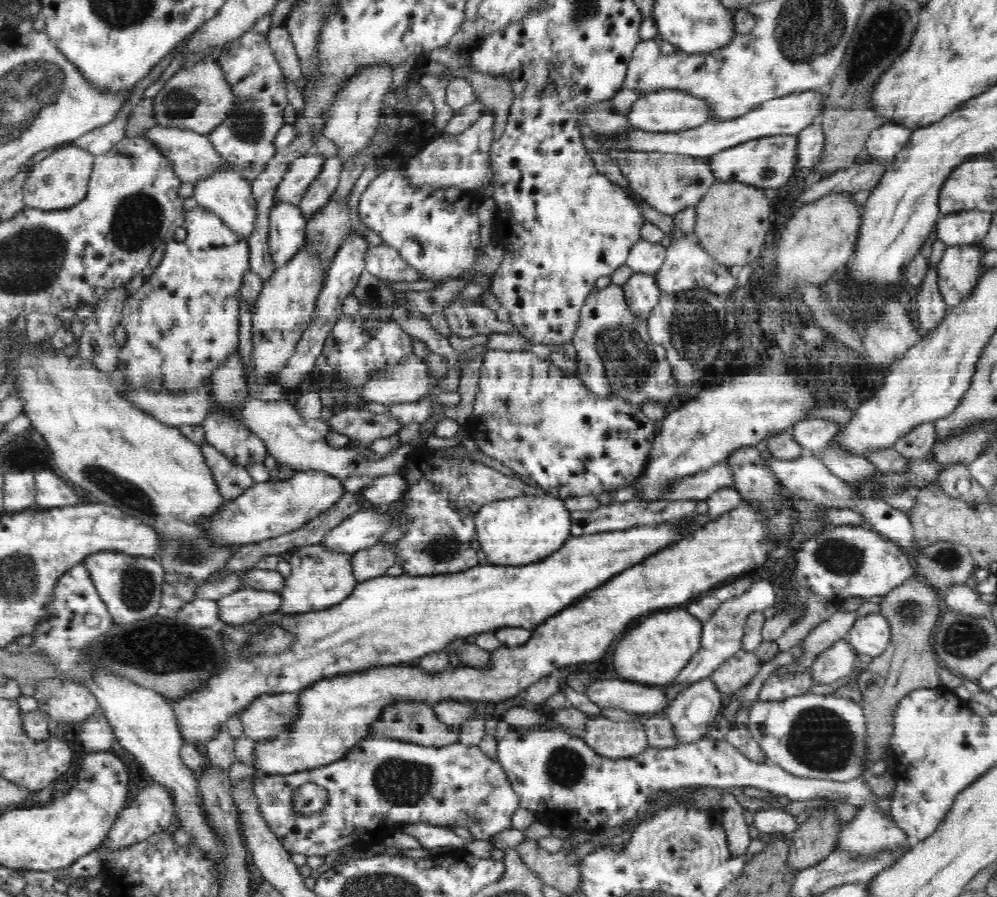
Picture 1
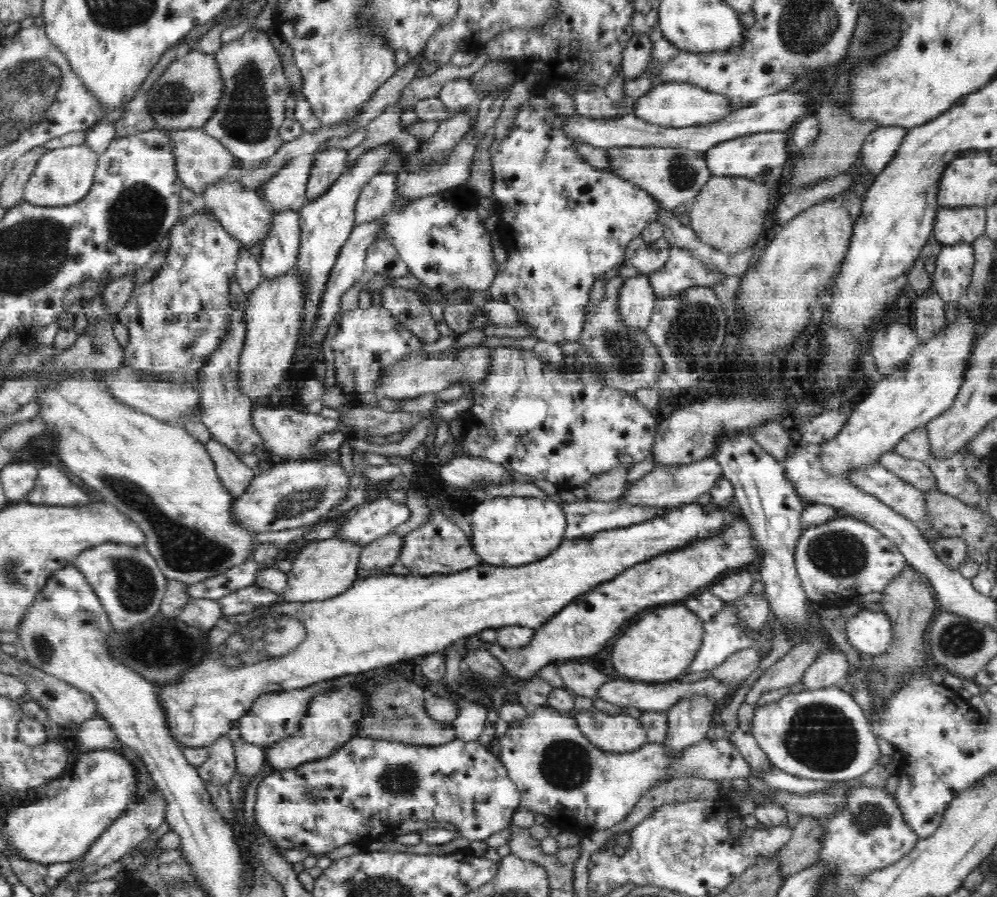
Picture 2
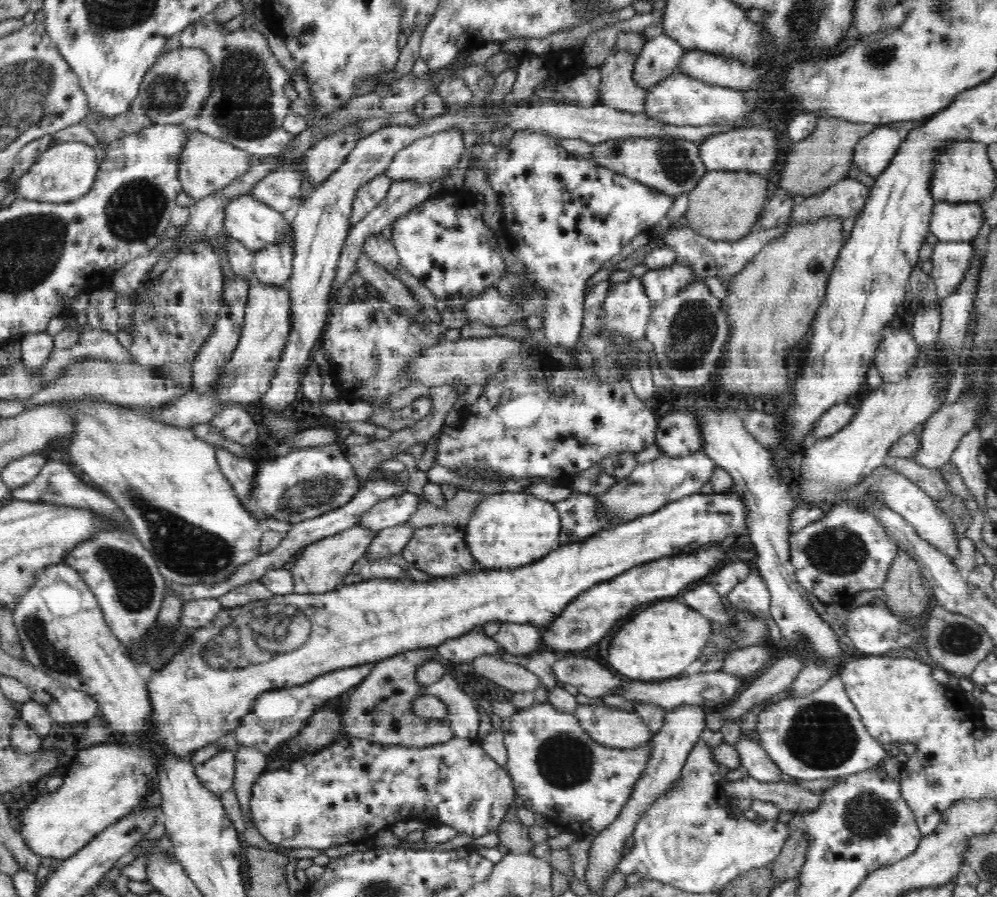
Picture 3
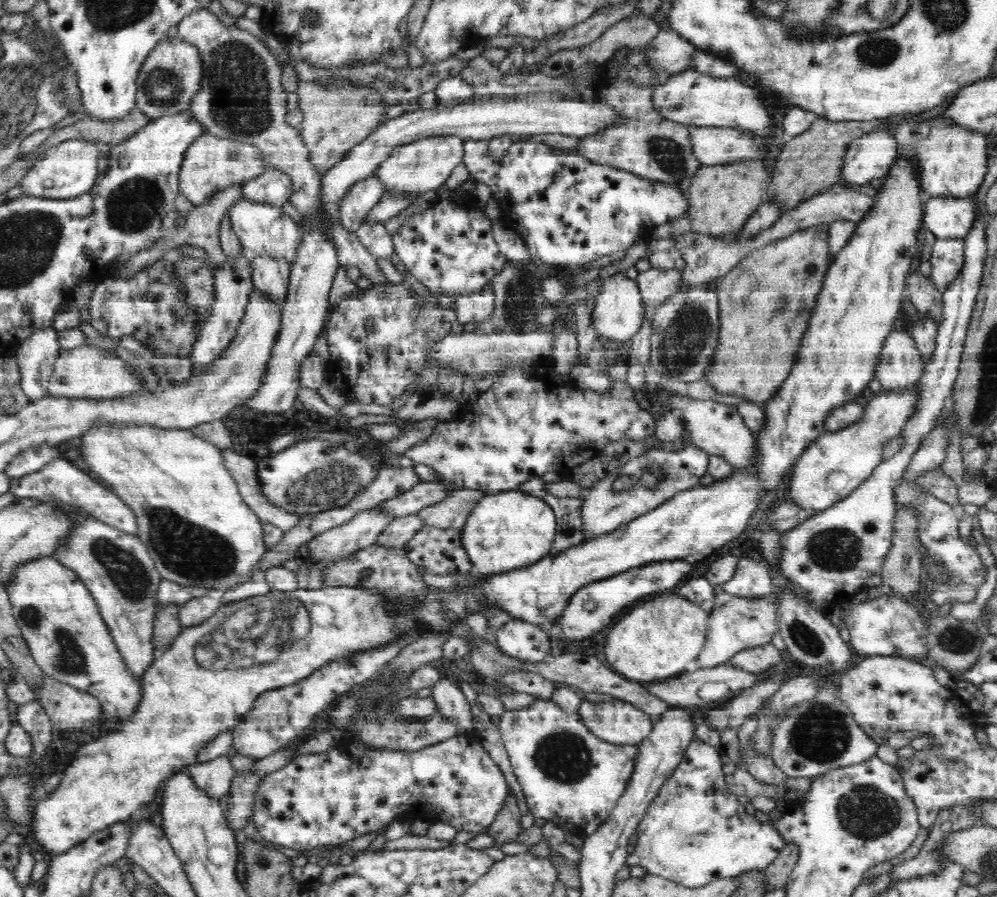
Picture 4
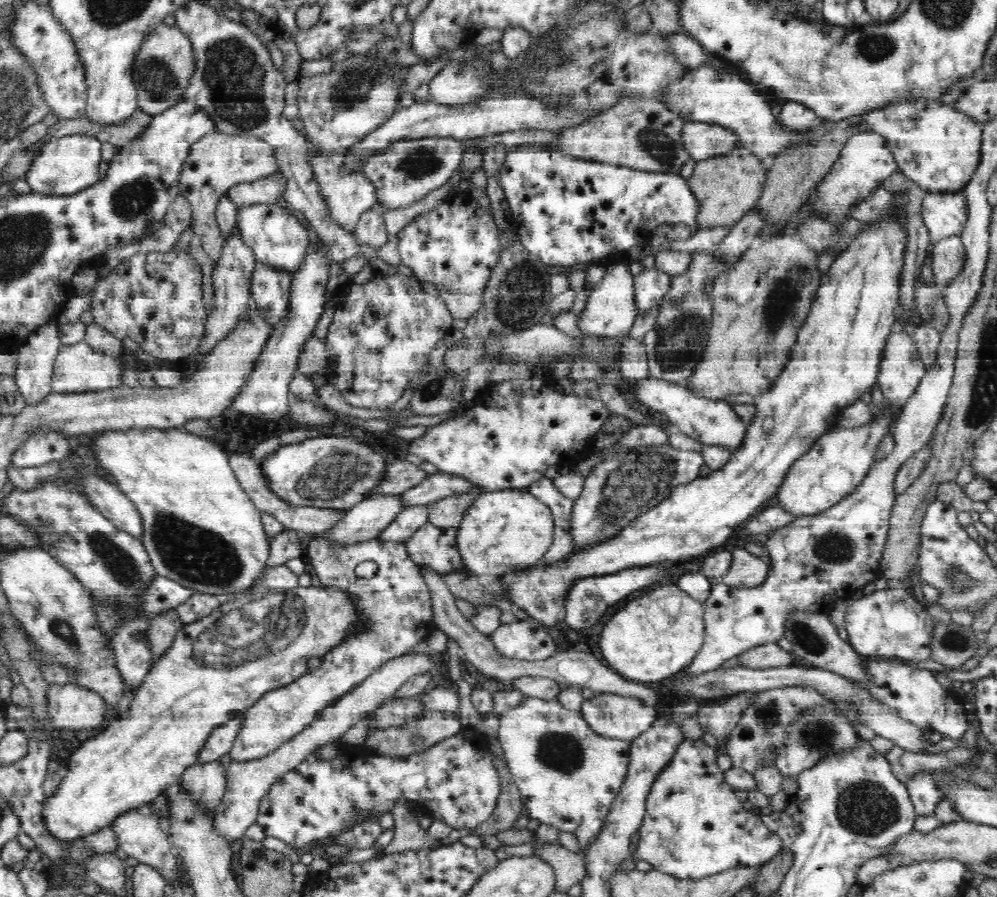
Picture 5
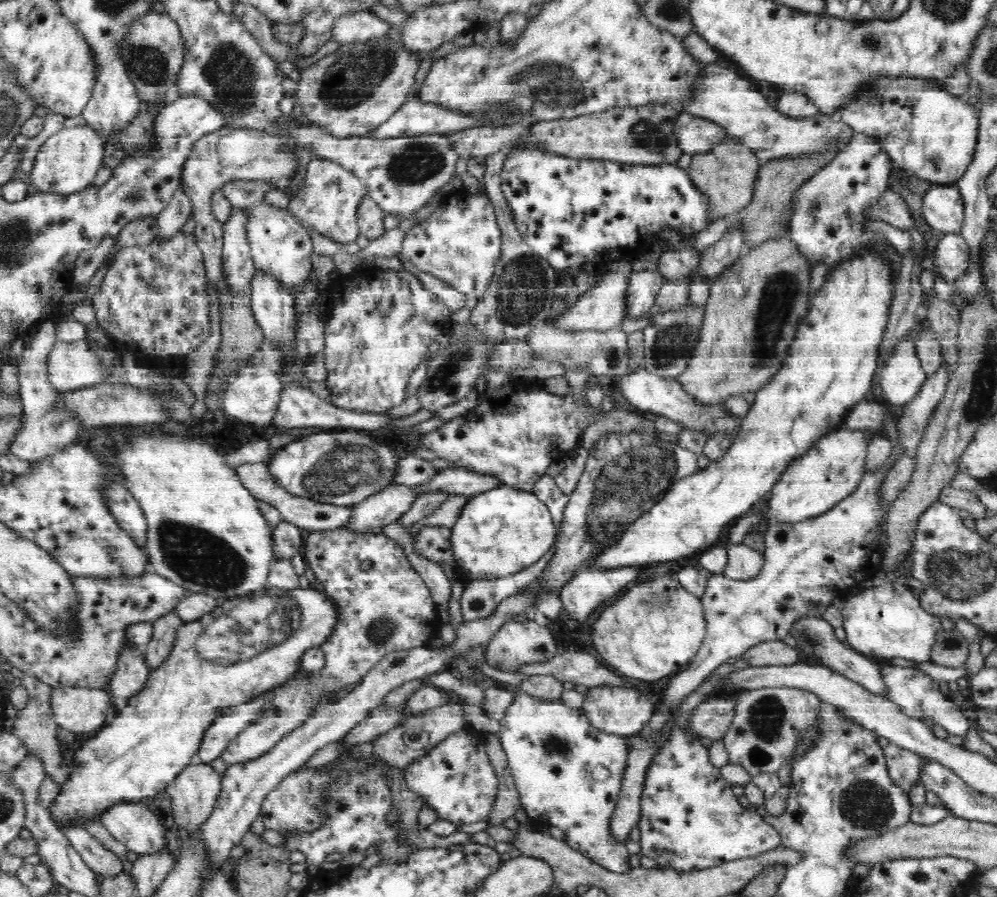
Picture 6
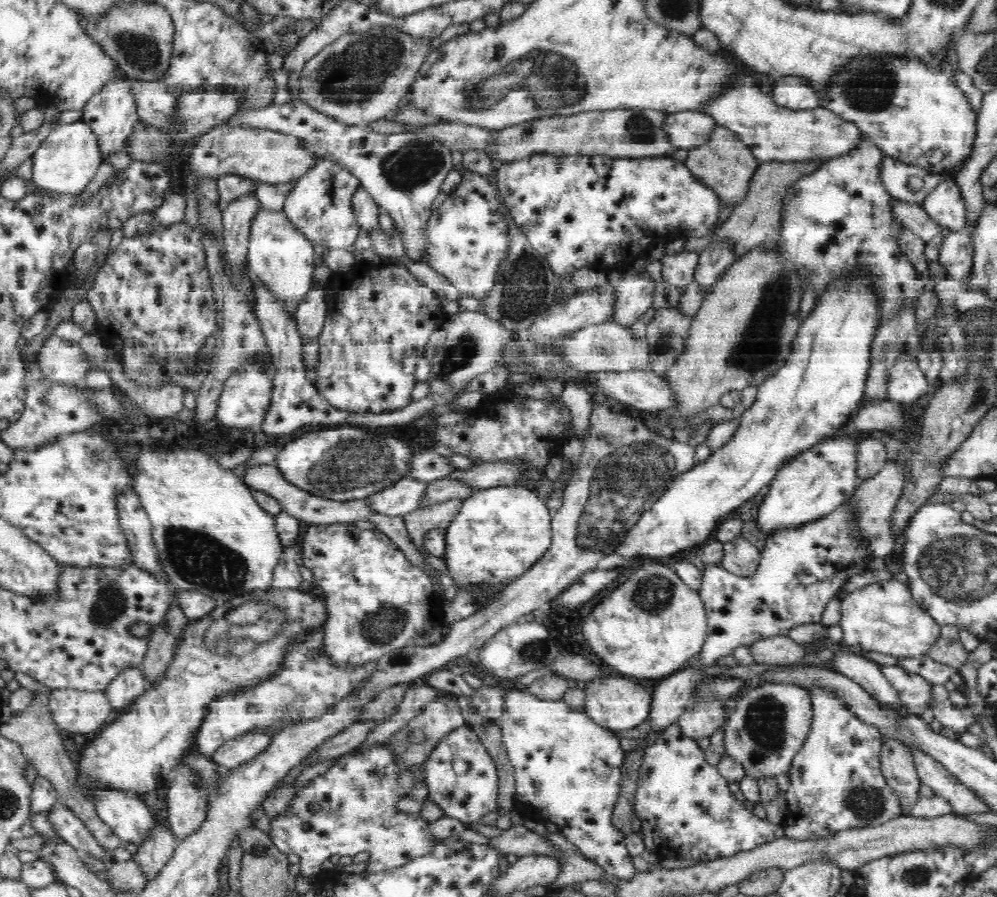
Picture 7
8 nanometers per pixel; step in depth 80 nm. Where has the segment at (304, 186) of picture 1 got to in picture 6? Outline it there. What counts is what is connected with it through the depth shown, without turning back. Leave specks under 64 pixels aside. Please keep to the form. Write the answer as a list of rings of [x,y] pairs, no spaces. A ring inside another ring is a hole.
[[[238,180],[228,183],[221,191],[234,210],[250,208],[252,205],[264,202],[264,195],[268,190],[276,189],[274,185],[262,180]]]

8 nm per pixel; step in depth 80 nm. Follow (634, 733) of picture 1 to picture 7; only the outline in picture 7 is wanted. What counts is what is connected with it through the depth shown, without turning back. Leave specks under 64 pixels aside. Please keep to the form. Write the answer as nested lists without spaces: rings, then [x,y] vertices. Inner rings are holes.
[[[604,676],[594,678],[586,683],[585,704],[582,709],[599,727],[607,728],[613,732],[630,730],[640,726],[648,720],[649,713],[653,708],[653,694],[644,686],[620,678],[620,676]]]

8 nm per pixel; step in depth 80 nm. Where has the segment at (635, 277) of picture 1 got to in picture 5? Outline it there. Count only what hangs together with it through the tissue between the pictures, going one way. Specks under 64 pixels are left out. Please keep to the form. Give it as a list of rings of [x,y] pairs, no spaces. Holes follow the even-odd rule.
[[[624,262],[607,267],[600,284],[593,287],[587,295],[586,306],[577,318],[580,332],[584,332],[586,335],[610,338],[624,337],[630,332],[639,311],[636,292],[634,292],[634,275],[628,268],[629,266]]]

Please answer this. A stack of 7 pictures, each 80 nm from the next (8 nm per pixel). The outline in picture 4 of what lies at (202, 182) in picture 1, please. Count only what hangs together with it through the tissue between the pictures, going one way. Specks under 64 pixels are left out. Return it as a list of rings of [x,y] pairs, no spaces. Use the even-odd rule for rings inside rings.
[[[240,199],[230,208],[229,214],[232,229],[248,253],[283,258],[290,264],[294,262],[294,254],[298,252],[299,237],[302,236],[302,232],[298,230],[298,223],[290,216],[284,215],[282,208]]]

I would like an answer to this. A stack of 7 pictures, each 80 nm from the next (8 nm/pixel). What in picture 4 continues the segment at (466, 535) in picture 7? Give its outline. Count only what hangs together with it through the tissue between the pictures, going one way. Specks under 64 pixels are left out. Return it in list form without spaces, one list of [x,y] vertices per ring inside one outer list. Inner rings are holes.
[[[518,489],[484,495],[461,529],[462,546],[479,575],[498,574],[538,562],[553,547],[557,517],[542,499]]]

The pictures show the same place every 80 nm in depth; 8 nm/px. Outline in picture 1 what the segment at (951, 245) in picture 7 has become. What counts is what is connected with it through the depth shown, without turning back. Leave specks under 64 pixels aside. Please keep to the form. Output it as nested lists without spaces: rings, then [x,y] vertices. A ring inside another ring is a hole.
[[[947,245],[936,270],[938,289],[949,307],[960,304],[973,292],[978,283],[981,258],[979,246]]]

